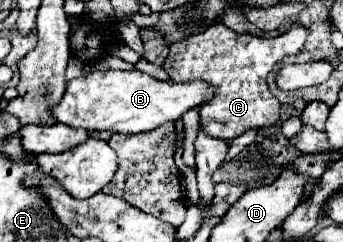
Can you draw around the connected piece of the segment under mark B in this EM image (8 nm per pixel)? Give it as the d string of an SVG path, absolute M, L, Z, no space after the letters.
M91 71L85 77L71 79L67 91L53 115L59 123L69 127L81 127L87 131L111 131L111 133L143 133L153 131L165 123L175 123L185 111L201 107L211 99L213 87L203 81L167 83L141 71Z

